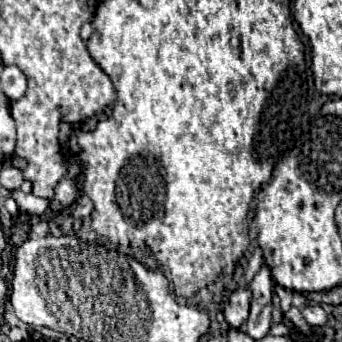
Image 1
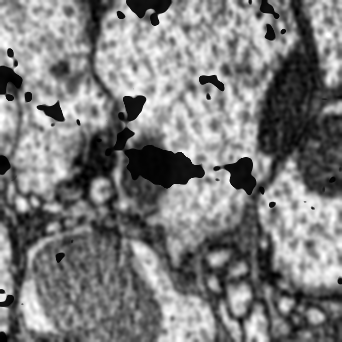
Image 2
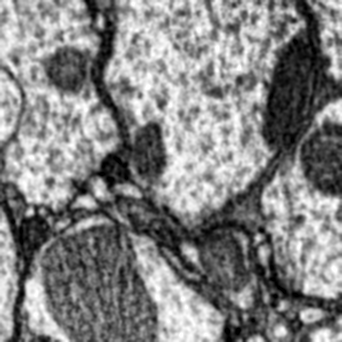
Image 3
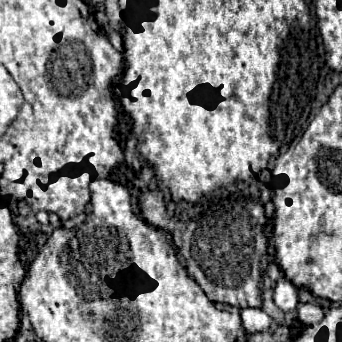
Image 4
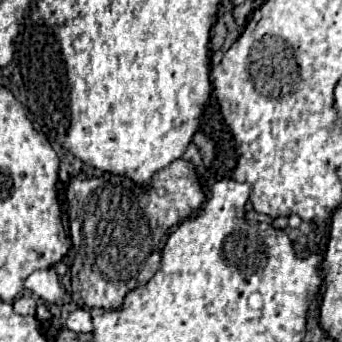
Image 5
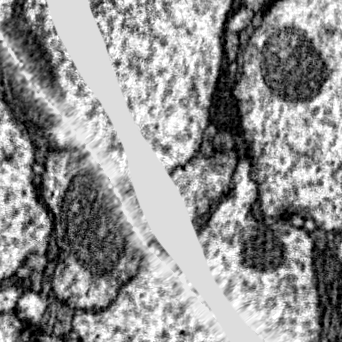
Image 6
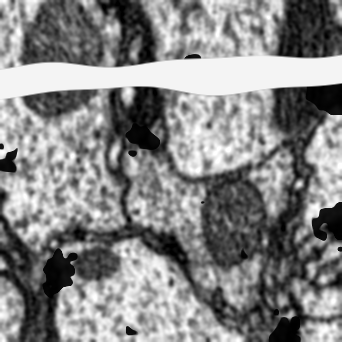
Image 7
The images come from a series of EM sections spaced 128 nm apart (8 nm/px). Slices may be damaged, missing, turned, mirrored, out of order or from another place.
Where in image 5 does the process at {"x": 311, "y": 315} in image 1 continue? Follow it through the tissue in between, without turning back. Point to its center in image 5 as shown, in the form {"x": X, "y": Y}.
{"x": 26, "y": 305}

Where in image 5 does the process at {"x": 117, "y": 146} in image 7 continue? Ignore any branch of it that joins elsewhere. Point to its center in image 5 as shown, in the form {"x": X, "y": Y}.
{"x": 226, "y": 293}

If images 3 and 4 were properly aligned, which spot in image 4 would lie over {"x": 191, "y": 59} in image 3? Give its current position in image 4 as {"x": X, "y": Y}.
{"x": 191, "y": 59}

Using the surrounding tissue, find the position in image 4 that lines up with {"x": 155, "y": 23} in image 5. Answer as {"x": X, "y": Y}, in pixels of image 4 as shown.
{"x": 186, "y": 23}

